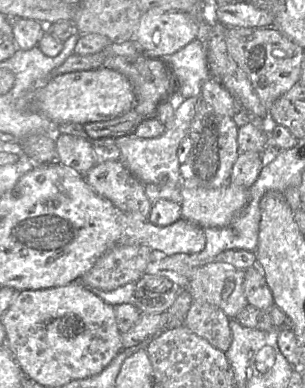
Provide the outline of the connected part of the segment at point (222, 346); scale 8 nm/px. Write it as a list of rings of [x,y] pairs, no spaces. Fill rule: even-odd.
[[[193,301],[182,326],[224,353],[232,343],[230,318],[219,307],[207,302]]]

